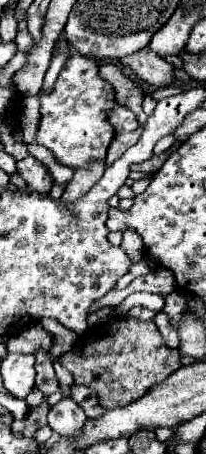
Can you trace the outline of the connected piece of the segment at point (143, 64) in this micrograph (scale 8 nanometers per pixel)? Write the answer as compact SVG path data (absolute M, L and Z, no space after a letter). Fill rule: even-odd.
M141 49L129 57L121 57L119 65L129 67L143 83L155 85L155 87L165 87L173 83L175 79L171 77L173 65L169 65L163 57L159 57L151 49Z

